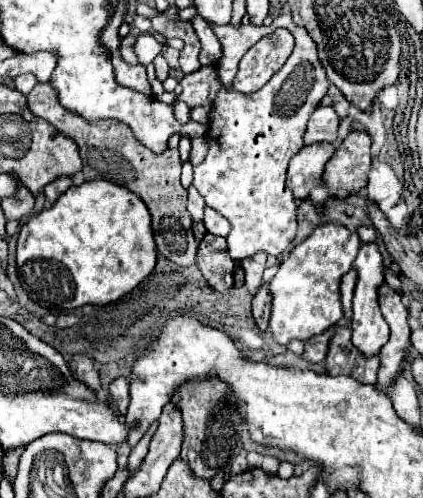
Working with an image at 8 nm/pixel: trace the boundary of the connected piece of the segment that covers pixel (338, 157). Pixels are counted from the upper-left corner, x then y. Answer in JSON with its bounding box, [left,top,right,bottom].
[322,131,372,199]

